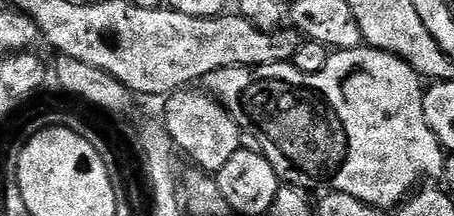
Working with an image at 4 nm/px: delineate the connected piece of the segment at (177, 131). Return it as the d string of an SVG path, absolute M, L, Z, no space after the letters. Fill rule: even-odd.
M181 89L173 91L163 100L164 116L162 122L169 137L176 145L177 152L189 155L204 173L215 173L238 153L240 148L241 130L234 117L219 101L212 98L207 90Z

